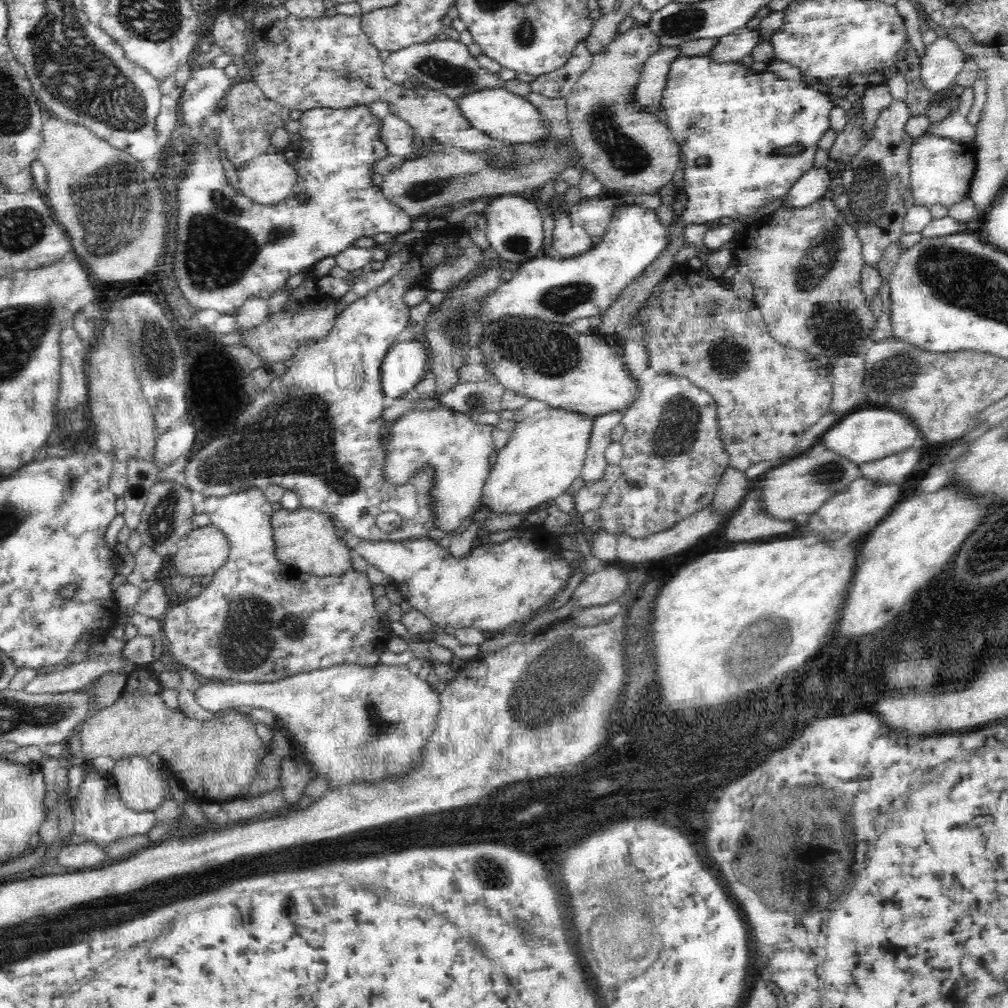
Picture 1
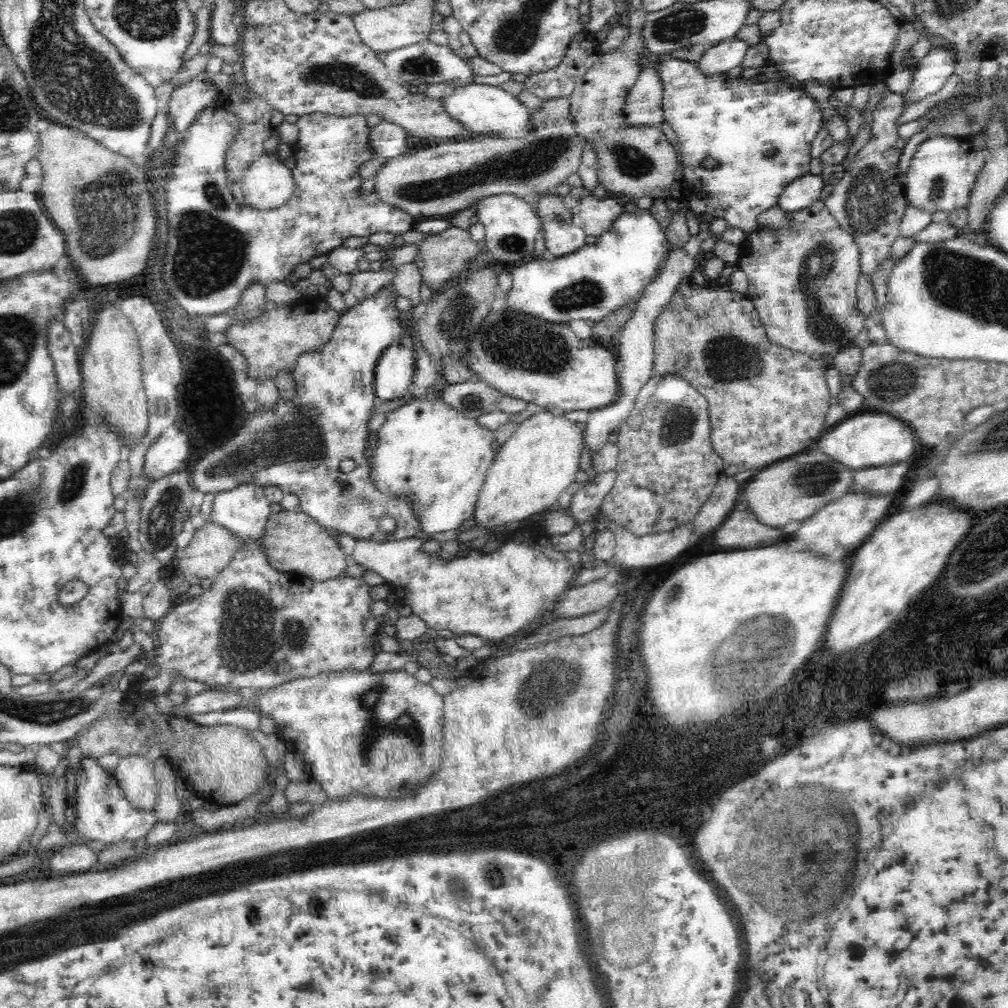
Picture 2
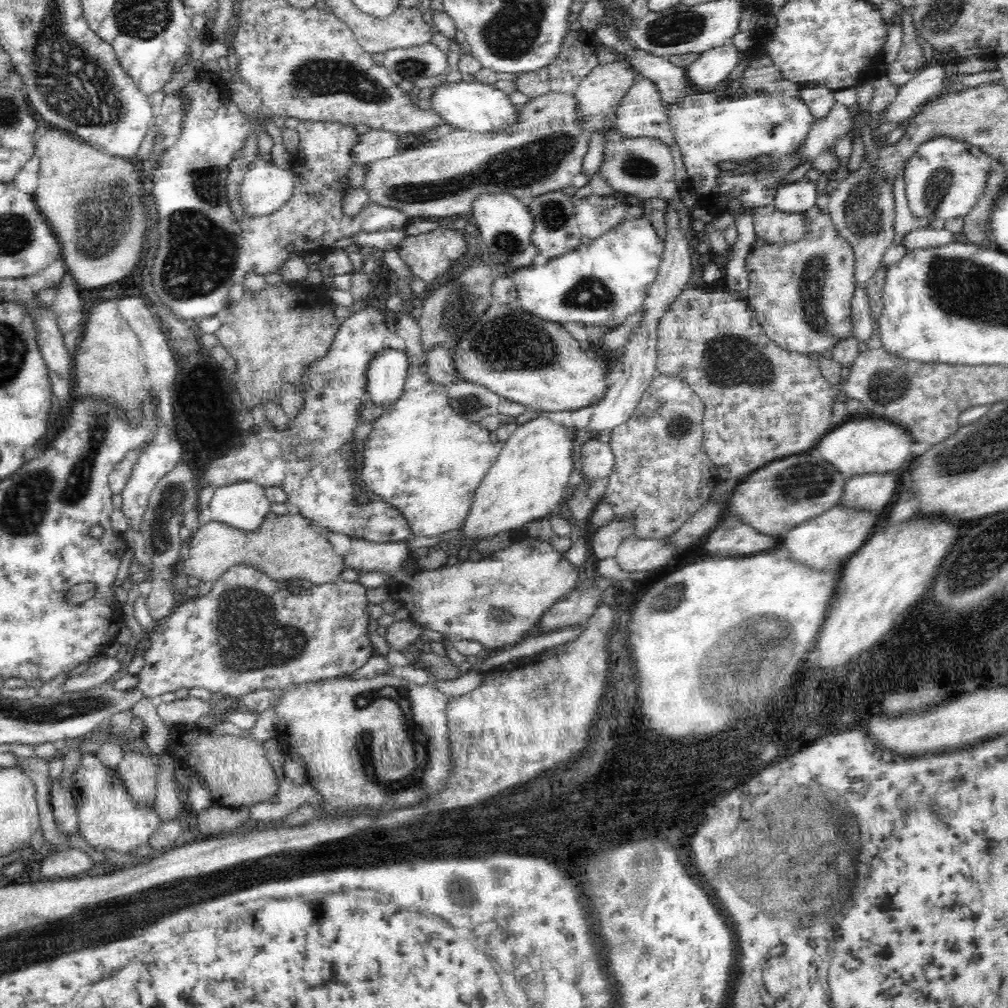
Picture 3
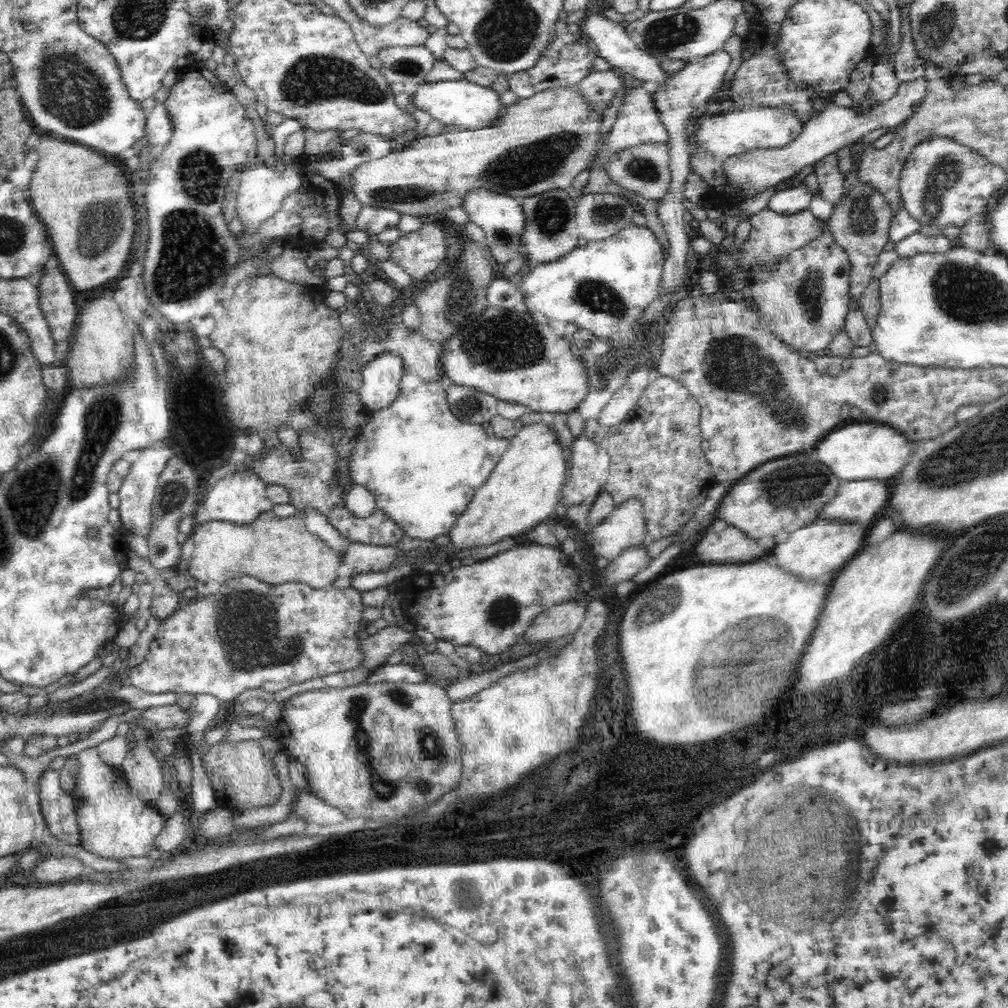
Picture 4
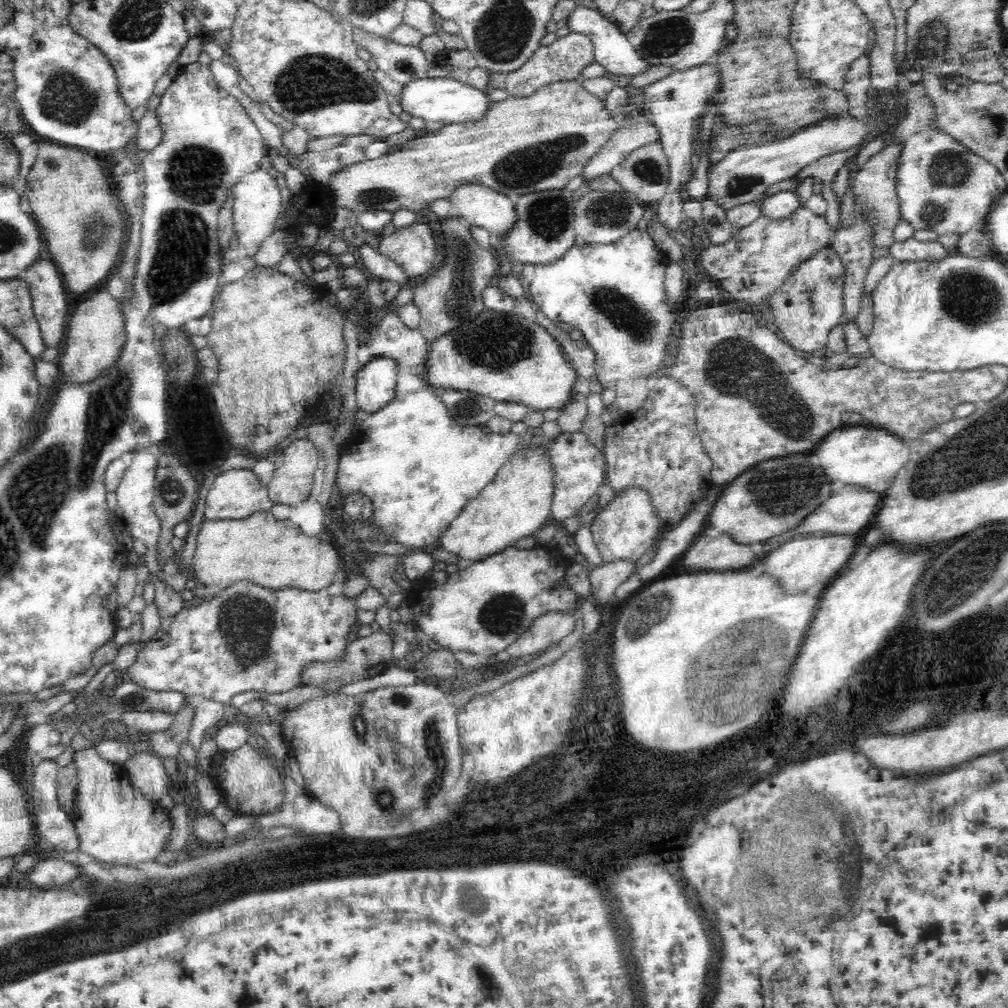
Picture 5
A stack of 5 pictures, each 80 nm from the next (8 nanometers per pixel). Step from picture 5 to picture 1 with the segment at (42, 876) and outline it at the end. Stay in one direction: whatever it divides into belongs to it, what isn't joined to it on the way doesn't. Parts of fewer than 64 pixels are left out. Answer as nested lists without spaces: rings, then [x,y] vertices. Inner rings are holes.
[[[86,841],[81,844],[69,844],[60,850],[56,860],[68,872],[92,869],[106,858],[104,847],[104,845],[92,841]]]

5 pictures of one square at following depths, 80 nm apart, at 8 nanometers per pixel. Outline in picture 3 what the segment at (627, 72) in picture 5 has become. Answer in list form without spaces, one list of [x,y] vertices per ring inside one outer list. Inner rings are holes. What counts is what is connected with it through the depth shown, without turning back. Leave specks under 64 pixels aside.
[[[600,23],[594,30],[592,30],[592,32],[595,33],[595,38],[599,41],[601,46],[612,49],[612,51],[616,51],[616,59],[618,57],[622,57],[622,59],[628,61],[628,63],[630,63],[632,66],[632,69],[634,69],[634,71],[638,74],[638,77],[647,78],[658,87],[658,90],[661,93],[662,102],[665,104],[665,108],[668,109],[668,112],[670,112],[669,125],[672,127],[673,136],[678,146],[680,147],[681,153],[683,154],[683,162],[685,164],[687,174],[690,176],[690,184],[692,184],[692,186],[690,186],[689,189],[694,190],[697,193],[698,199],[696,205],[705,206],[705,208],[710,210],[714,216],[722,215],[726,212],[734,212],[734,214],[737,214],[737,217],[734,217],[732,226],[737,230],[737,237],[739,240],[737,244],[738,252],[732,254],[732,259],[726,263],[724,269],[726,271],[724,276],[724,285],[728,286],[730,290],[734,290],[734,292],[746,290],[749,285],[749,275],[748,270],[745,270],[745,258],[749,254],[750,248],[754,246],[754,240],[756,240],[754,212],[760,208],[764,208],[765,206],[772,205],[775,200],[775,194],[778,192],[778,186],[780,186],[780,182],[782,182],[782,178],[784,178],[784,176],[786,176],[789,172],[792,172],[792,170],[794,170],[794,168],[796,168],[798,165],[804,163],[804,159],[800,157],[800,146],[804,146],[804,144],[806,144],[807,134],[810,133],[812,126],[814,126],[814,118],[812,118],[812,114],[810,114],[808,106],[804,103],[799,95],[772,95],[770,91],[766,91],[768,96],[762,96],[762,94],[758,94],[758,92],[736,92],[736,94],[732,94],[732,96],[716,96],[716,94],[711,92],[711,90],[710,92],[704,92],[704,88],[698,88],[698,86],[695,86],[695,83],[691,82],[690,77],[688,77],[688,67],[671,62],[668,57],[654,56],[653,54],[648,54],[646,51],[635,48],[634,45],[630,45],[629,38],[627,38],[624,33],[619,32],[618,29],[614,27],[614,25],[609,23]],[[764,156],[768,156],[767,161],[765,163],[760,163],[758,160]],[[725,160],[738,161],[741,162],[741,164],[748,164],[748,167],[745,170],[740,169],[739,171],[735,172],[722,171],[718,167],[718,164],[720,164],[720,162],[724,162]],[[744,206],[750,206],[751,209],[753,208],[753,213],[738,213],[738,211],[741,211]]]

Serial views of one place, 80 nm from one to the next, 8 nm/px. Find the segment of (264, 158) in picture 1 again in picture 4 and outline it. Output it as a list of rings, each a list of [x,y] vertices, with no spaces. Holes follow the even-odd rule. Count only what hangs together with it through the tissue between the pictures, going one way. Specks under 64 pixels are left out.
[[[258,160],[247,166],[243,172],[243,177],[239,182],[237,190],[237,217],[243,224],[243,233],[252,234],[256,226],[266,222],[268,218],[274,216],[280,205],[288,197],[302,186],[302,167],[299,162],[287,161],[287,167],[283,172],[276,171],[275,168],[264,166]]]

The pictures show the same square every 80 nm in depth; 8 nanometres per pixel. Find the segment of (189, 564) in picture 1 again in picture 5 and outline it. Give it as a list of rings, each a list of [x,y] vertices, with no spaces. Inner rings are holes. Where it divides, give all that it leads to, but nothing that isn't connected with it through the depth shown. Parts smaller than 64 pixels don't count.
[[[270,510],[240,521],[202,522],[196,538],[192,575],[197,582],[220,589],[244,580],[268,586],[270,590],[294,586],[300,590],[323,592],[341,567],[342,559],[336,545],[306,536],[290,520],[276,520]]]

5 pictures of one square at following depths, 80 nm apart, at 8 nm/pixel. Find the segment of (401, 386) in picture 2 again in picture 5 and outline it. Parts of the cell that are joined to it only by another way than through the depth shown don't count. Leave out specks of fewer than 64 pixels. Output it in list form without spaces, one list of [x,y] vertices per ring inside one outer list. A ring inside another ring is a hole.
[[[391,358],[371,359],[355,376],[356,410],[370,414],[384,408],[395,397],[397,362]]]

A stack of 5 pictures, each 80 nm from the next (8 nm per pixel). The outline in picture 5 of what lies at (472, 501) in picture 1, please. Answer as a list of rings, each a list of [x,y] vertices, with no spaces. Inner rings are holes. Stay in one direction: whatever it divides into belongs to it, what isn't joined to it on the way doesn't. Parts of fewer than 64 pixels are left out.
[[[398,382],[399,389],[395,392],[395,397],[390,402],[373,413],[366,413],[362,411],[355,411],[355,426],[352,436],[347,442],[344,442],[340,447],[340,458],[337,466],[337,475],[335,476],[334,482],[334,497],[337,499],[337,504],[341,506],[346,500],[346,496],[350,494],[356,494],[361,492],[365,494],[372,501],[372,518],[367,522],[375,522],[378,527],[386,529],[392,540],[398,542],[398,544],[404,544],[409,548],[414,548],[418,551],[418,548],[424,548],[428,544],[436,544],[439,540],[439,536],[451,526],[452,522],[455,521],[457,516],[462,512],[462,509],[470,502],[477,494],[480,494],[481,490],[484,490],[489,482],[492,482],[493,476],[500,470],[508,456],[512,454],[513,448],[520,442],[520,434],[515,434],[510,431],[508,434],[487,434],[484,431],[484,427],[481,425],[476,426],[460,426],[450,415],[447,406],[443,403],[440,392],[441,388],[435,388],[430,384],[424,384],[418,392],[412,392],[412,388],[408,390],[408,386],[404,386],[404,382]]]

